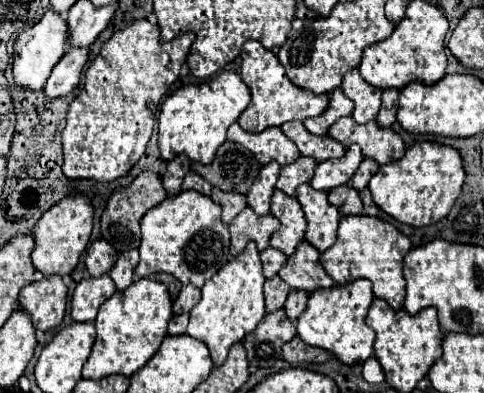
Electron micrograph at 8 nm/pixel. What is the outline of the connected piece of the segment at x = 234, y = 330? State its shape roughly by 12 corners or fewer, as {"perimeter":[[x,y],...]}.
{"perimeter":[[250,243],[202,287],[186,333],[216,367],[266,315]]}

